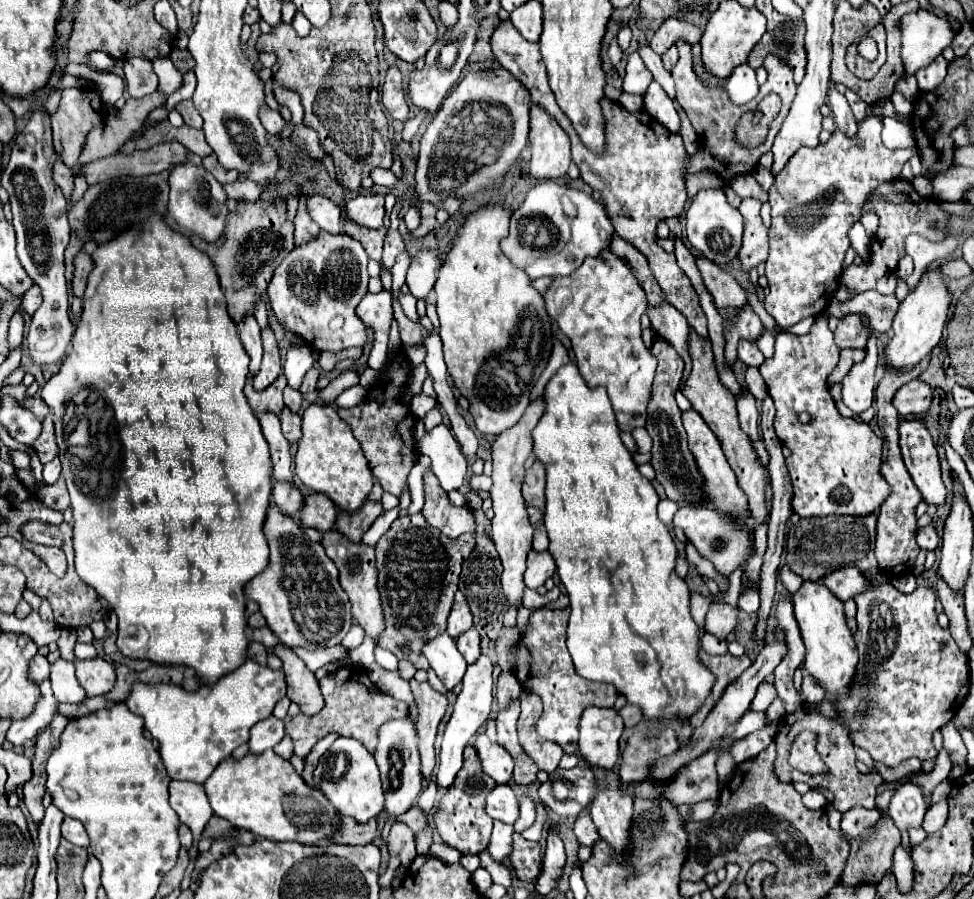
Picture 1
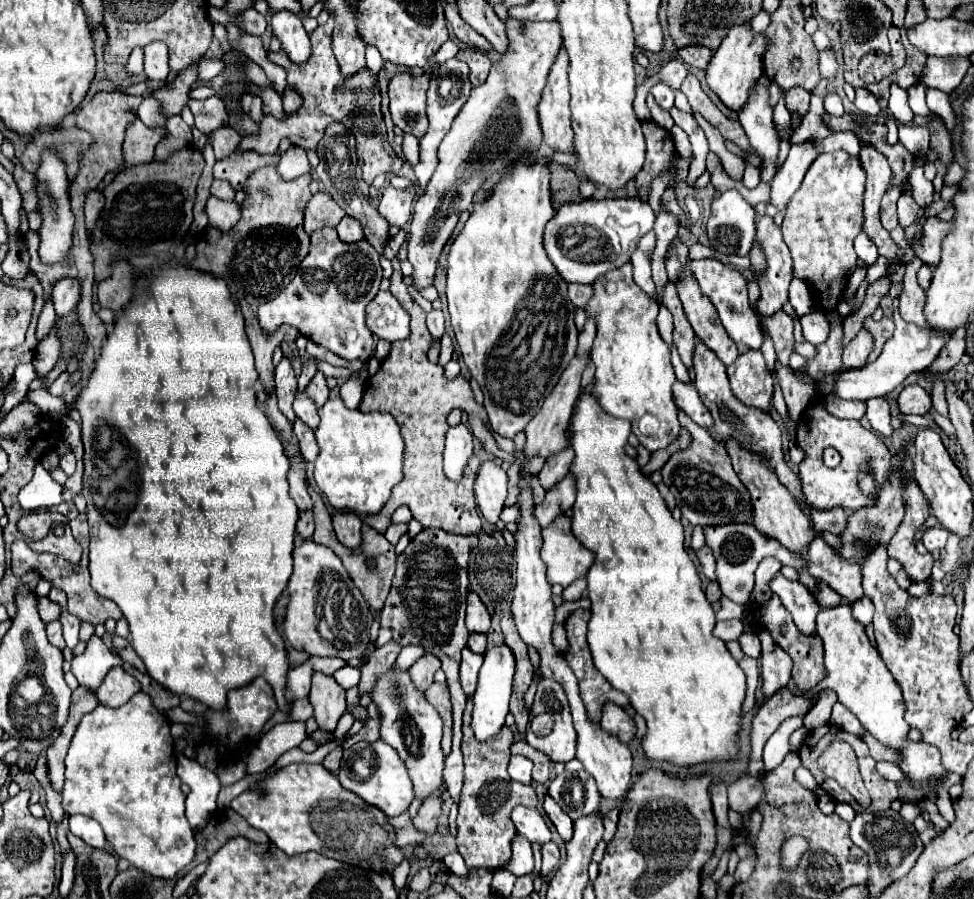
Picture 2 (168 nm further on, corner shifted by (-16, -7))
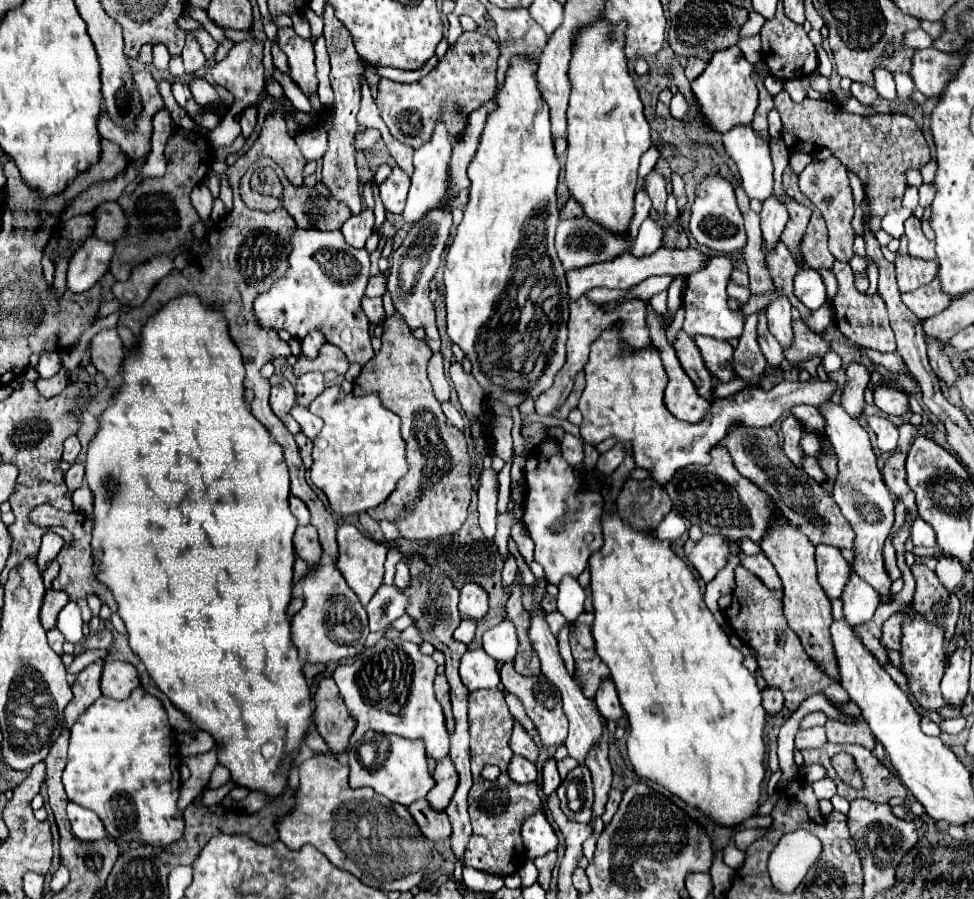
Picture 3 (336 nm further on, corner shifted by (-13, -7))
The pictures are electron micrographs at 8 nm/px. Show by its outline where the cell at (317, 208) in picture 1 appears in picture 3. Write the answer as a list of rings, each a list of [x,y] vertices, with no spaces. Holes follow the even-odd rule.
[[[365,209],[361,215],[349,217],[341,227],[345,241],[353,247],[363,247],[371,231],[373,231],[373,211],[371,209]]]

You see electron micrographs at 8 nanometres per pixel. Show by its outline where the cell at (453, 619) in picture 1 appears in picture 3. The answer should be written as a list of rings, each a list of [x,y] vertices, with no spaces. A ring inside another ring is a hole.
[[[467,583],[461,589],[461,601],[459,601],[459,613],[463,619],[473,619],[473,621],[481,621],[489,611],[487,605],[487,593],[475,585],[475,583]]]

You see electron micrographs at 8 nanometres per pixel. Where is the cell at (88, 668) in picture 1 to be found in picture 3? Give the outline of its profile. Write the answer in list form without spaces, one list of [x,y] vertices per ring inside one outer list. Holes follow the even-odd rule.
[[[107,661],[101,675],[101,693],[111,699],[127,699],[139,687],[137,669],[123,661]]]

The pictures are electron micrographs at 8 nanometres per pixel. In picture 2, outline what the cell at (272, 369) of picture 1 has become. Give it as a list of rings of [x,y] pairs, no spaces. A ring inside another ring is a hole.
[[[286,357],[276,365],[274,381],[276,381],[276,399],[278,399],[278,405],[280,405],[280,411],[288,417],[288,421],[294,423],[296,415],[292,411],[292,401],[298,393],[298,385],[296,385],[296,375],[292,371],[292,365]]]

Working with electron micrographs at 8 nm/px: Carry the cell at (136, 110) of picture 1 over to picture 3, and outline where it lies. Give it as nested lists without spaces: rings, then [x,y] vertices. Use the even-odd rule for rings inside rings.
[[[187,37],[181,57],[183,57],[183,63],[185,63],[185,73],[189,73],[189,75],[199,71],[205,65],[205,55],[201,53],[201,47],[195,41],[195,37]]]

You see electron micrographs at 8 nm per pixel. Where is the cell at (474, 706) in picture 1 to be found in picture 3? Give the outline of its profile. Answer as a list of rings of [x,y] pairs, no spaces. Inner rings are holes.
[[[501,621],[493,629],[485,631],[483,635],[483,649],[489,657],[493,657],[497,663],[513,661],[517,655],[517,635],[511,621]]]

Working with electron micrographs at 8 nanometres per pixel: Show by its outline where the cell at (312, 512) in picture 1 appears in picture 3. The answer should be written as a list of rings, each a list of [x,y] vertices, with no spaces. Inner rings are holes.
[[[343,523],[337,529],[337,545],[339,545],[339,561],[337,567],[341,569],[345,581],[349,583],[349,587],[357,593],[359,601],[363,605],[367,605],[369,599],[373,599],[373,595],[377,593],[377,589],[381,587],[383,581],[383,563],[385,563],[385,555],[387,555],[387,545],[385,543],[375,543],[373,539],[365,537],[355,525]]]

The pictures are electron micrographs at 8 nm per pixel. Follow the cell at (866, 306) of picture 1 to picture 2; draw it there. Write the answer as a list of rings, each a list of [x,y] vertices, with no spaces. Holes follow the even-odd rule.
[[[916,257],[908,267],[904,275],[904,291],[900,297],[900,313],[904,321],[916,323],[916,325],[926,325],[924,321],[924,301],[926,301],[926,291],[920,289],[916,283],[916,271],[920,269],[922,261]]]

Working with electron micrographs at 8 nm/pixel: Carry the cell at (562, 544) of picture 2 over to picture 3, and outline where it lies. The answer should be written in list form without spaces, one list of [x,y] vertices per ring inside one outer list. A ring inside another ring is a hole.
[[[551,439],[529,453],[525,481],[527,497],[523,523],[535,541],[535,561],[543,567],[547,583],[559,585],[565,575],[577,579],[587,569],[587,559],[603,545],[603,535],[599,535],[599,517],[603,511],[601,493],[579,493],[581,481],[561,457],[559,443]]]

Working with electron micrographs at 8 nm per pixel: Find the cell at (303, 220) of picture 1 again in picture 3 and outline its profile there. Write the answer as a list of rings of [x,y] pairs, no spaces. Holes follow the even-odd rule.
[[[279,169],[279,179],[283,183],[283,197],[261,197],[261,205],[265,205],[265,211],[271,211],[275,207],[287,209],[293,219],[297,221],[297,227],[301,229],[341,229],[341,225],[351,217],[351,211],[335,201],[331,193],[325,189],[323,183],[317,183],[315,187],[293,187]]]

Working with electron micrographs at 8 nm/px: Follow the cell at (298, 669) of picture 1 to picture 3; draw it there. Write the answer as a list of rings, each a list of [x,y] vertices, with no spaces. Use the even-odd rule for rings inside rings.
[[[323,677],[319,681],[313,701],[315,701],[313,721],[317,725],[317,731],[327,741],[333,753],[343,753],[355,729],[355,721],[353,719],[349,721],[345,701],[341,693],[337,693],[337,683],[331,677]]]

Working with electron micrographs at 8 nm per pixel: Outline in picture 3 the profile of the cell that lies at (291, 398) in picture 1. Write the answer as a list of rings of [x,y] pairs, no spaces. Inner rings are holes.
[[[293,405],[291,415],[295,417],[295,421],[301,425],[301,431],[303,431],[309,439],[313,439],[313,437],[321,431],[321,427],[323,427],[323,421],[321,421],[317,415],[313,415],[307,407]]]

